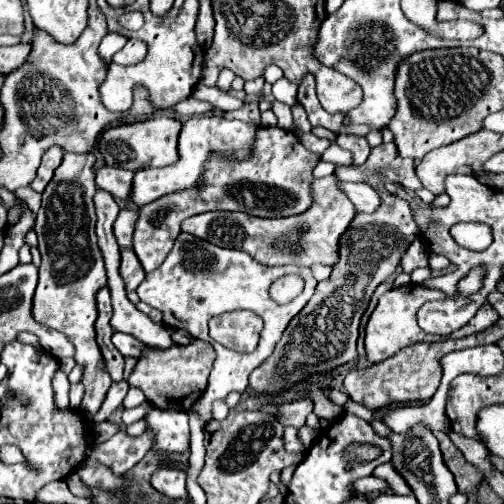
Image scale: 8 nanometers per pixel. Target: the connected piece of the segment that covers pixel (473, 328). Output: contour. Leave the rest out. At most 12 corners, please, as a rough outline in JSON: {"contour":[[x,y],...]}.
{"contour":[[488,303],[478,309],[462,329],[460,337],[492,327],[500,317]]}

